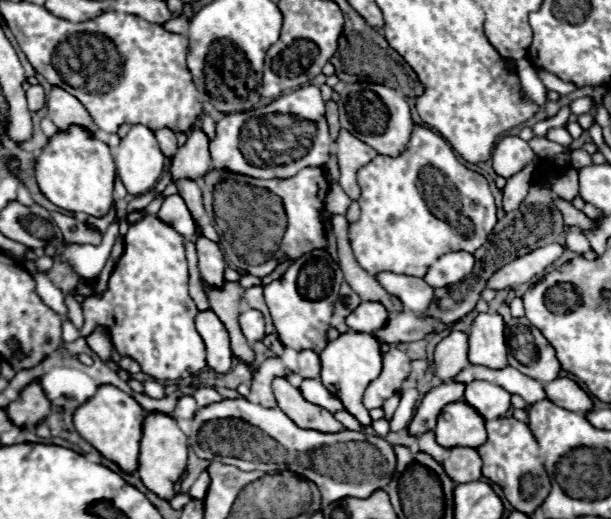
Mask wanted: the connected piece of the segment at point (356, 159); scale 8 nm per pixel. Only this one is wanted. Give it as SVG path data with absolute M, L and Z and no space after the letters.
M340 130L340 136L336 140L336 154L340 162L340 186L352 200L358 200L360 188L358 188L356 172L362 166L366 166L370 160L374 160L378 152L368 144L356 140L350 132Z

